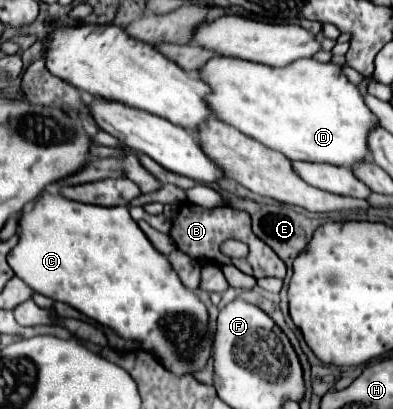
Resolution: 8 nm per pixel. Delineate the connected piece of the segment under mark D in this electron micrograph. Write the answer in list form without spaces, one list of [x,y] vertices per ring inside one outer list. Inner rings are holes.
[[[213,56],[205,68],[201,68],[199,78],[211,86],[205,102],[211,106],[211,112],[217,120],[237,128],[241,134],[285,154],[289,160],[305,162],[327,162],[335,166],[353,166],[369,156],[367,132],[377,126],[377,118],[365,106],[363,96],[357,86],[347,80],[341,68],[333,62],[317,62],[311,58],[295,60],[285,68],[273,68],[241,58]]]

